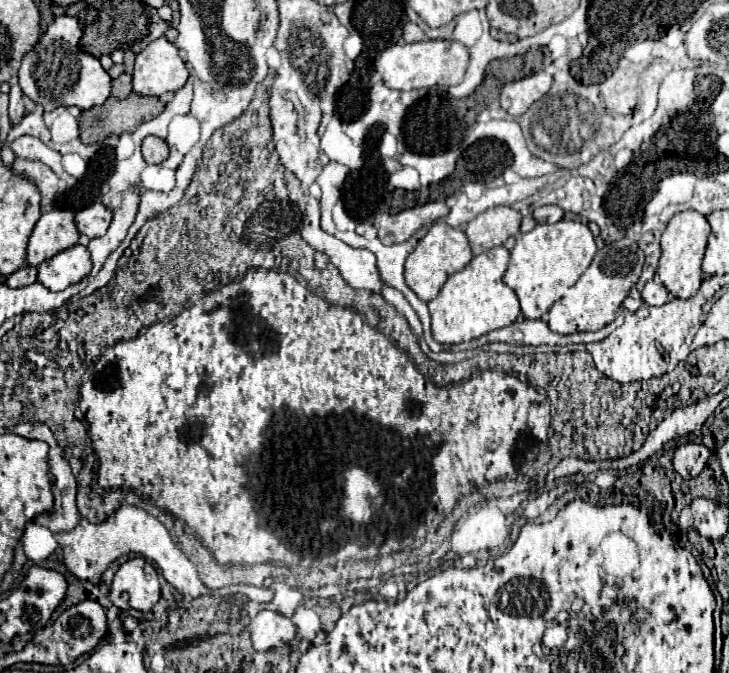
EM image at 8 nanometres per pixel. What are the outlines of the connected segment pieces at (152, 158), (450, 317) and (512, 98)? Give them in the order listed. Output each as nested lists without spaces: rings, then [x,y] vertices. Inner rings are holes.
[[[146,137],[142,141],[142,155],[146,163],[162,163],[168,157],[168,145],[160,137]]]
[[[492,247],[472,259],[472,263],[450,275],[436,299],[428,303],[432,315],[432,337],[438,343],[468,343],[494,329],[508,327],[520,317],[516,293],[502,281],[510,253],[504,247]]]
[[[538,71],[530,77],[506,83],[500,93],[502,109],[506,109],[510,115],[522,115],[528,111],[528,107],[542,99],[552,85],[552,77],[546,71]]]

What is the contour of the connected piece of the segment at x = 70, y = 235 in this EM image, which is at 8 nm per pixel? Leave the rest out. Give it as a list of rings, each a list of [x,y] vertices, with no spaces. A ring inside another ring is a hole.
[[[56,209],[40,217],[28,243],[28,265],[38,267],[42,261],[56,253],[70,249],[78,243],[80,231],[76,229],[74,211]]]

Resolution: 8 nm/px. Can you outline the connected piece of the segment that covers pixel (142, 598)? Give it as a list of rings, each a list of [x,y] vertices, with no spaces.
[[[144,557],[128,559],[114,573],[108,597],[122,611],[150,611],[160,599],[160,583],[156,569]]]

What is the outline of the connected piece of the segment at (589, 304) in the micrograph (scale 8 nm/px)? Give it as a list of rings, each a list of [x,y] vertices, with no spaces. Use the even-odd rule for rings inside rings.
[[[620,239],[600,249],[588,271],[570,287],[570,291],[560,301],[552,305],[548,313],[550,329],[560,335],[570,335],[578,331],[598,331],[604,325],[612,323],[616,319],[618,307],[640,279],[642,265],[644,265],[644,253],[630,239]]]

